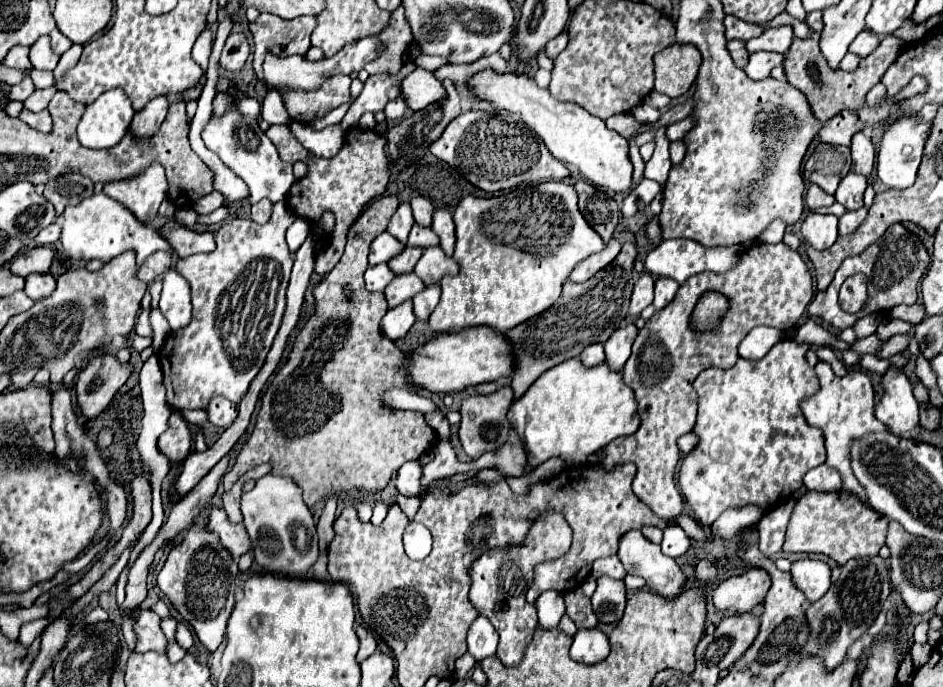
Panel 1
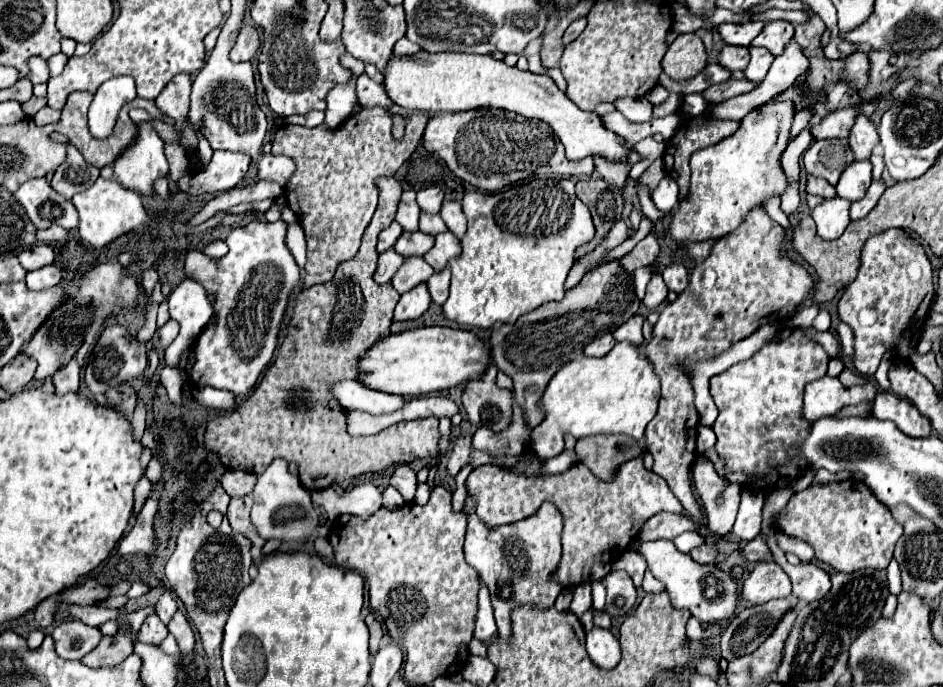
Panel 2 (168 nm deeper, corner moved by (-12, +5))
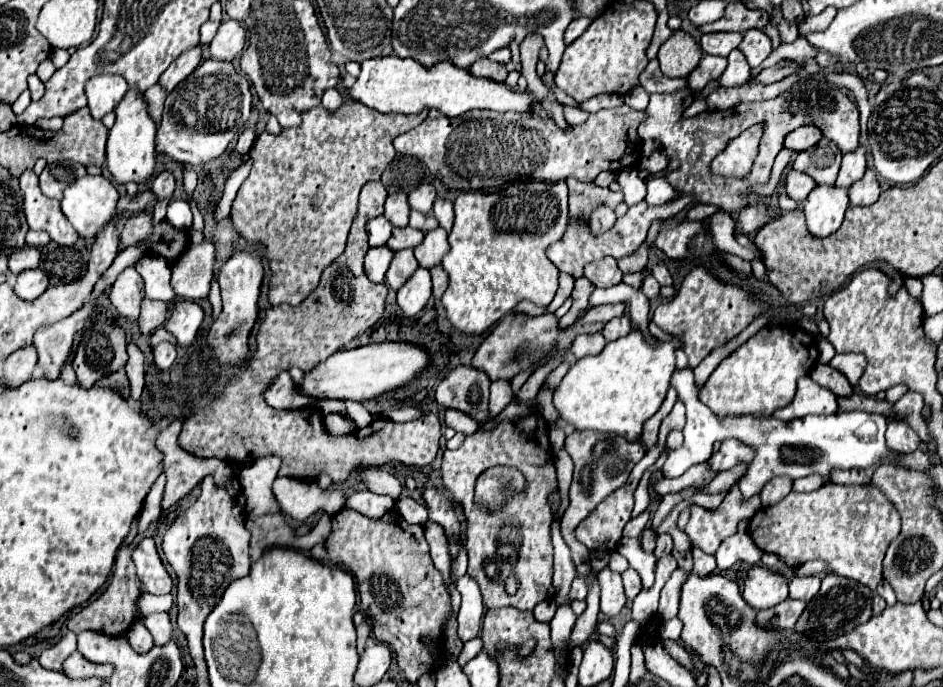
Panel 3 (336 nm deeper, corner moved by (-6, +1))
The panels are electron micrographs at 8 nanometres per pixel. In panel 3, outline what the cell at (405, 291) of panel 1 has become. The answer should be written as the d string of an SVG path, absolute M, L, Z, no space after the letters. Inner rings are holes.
M406 249L406 251L398 251L394 253L394 259L390 263L390 269L386 273L386 285L394 291L398 291L412 275L414 271L418 269L418 261L414 257L414 251L412 249Z

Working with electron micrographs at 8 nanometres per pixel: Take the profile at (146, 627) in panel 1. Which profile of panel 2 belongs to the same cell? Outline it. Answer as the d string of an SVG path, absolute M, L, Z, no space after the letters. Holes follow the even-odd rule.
M150 613L150 615L144 619L142 627L140 627L138 641L150 643L150 645L158 645L158 643L162 643L162 641L166 639L166 635L168 635L166 625L160 621L160 617L158 617L156 613Z

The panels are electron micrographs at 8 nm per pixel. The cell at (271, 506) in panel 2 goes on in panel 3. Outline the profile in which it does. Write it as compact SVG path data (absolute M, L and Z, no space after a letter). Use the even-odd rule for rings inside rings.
M262 457L262 459L254 459L254 463L246 465L240 471L238 479L242 493L246 497L246 509L250 519L270 513L282 513L272 493L272 485L276 481L278 469L280 469L278 457Z

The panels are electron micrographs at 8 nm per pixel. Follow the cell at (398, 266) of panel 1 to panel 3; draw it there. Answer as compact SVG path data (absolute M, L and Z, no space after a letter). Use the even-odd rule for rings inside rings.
M404 227L404 229L394 229L392 231L392 237L388 239L388 247L392 251L402 251L402 249L408 249L408 247L418 247L418 243L422 243L424 239L424 233L418 231L418 229L412 229L412 227Z

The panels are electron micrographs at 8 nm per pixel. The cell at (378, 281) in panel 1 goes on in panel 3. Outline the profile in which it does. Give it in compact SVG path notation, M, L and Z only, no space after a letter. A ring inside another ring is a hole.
M384 245L384 247L374 247L368 249L366 259L364 259L364 267L366 267L366 275L372 283L384 283L384 275L390 267L392 261L392 251Z

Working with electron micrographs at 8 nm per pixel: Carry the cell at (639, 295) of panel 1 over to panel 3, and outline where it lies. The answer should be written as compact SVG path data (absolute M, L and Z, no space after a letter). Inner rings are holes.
M648 275L646 279L644 279L644 283L642 283L642 293L648 297L648 299L656 299L658 295L660 295L660 285L658 285L658 281L652 277L652 275Z

